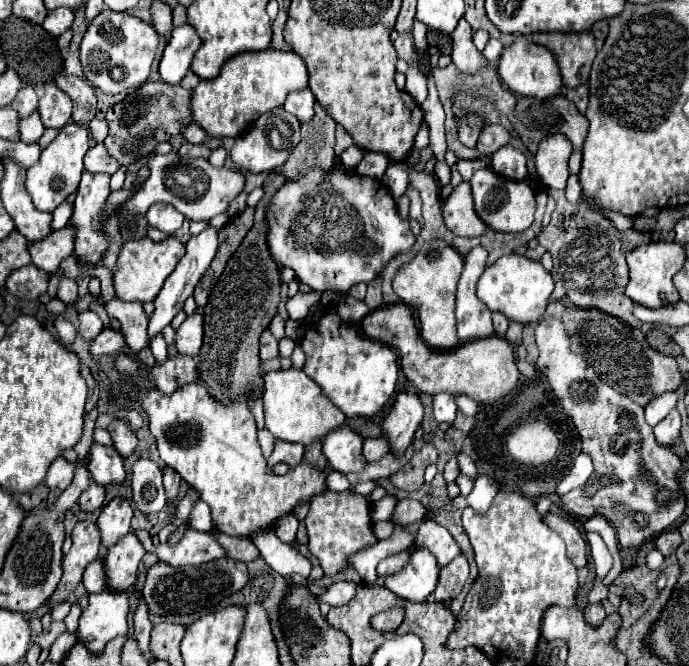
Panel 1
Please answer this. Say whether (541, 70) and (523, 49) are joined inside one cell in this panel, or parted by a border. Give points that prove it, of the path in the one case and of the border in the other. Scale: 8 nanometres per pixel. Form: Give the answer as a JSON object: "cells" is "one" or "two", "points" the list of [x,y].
{"cells":"one","points":[[535,59]]}

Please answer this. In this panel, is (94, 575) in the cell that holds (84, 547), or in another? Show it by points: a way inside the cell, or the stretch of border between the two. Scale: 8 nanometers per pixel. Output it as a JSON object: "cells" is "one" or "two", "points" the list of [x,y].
{"cells":"two","points":[[82,582],[83,574],[86,570],[86,567],[88,567],[88,565],[90,565],[92,561],[95,561],[101,554]]}

